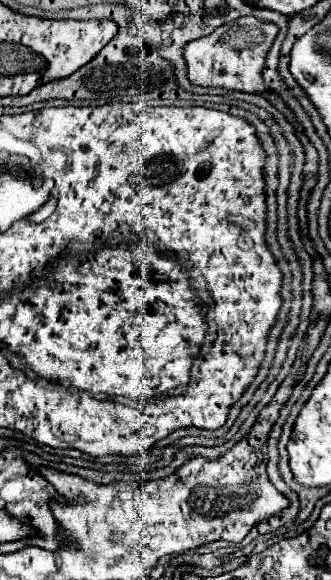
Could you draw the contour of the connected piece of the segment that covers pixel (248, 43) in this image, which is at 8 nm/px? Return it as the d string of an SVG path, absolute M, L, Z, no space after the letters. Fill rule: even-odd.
M242 16L232 24L224 24L210 36L198 38L184 48L188 62L188 78L196 86L218 86L244 92L270 92L262 80L266 54L278 36L278 26L254 16Z

